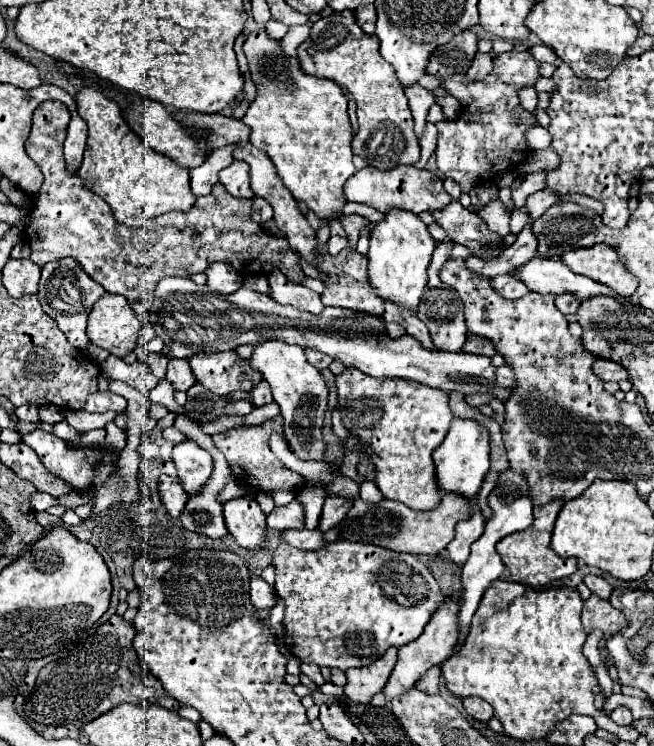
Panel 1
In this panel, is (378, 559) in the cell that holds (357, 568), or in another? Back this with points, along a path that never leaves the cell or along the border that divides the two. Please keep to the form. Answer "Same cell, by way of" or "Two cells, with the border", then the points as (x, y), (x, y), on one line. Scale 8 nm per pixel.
Same cell, by way of (368, 565)

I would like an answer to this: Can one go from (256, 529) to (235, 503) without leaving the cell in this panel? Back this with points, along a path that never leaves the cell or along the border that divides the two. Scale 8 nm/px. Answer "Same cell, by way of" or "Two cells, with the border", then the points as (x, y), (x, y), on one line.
Same cell, by way of (241, 521)

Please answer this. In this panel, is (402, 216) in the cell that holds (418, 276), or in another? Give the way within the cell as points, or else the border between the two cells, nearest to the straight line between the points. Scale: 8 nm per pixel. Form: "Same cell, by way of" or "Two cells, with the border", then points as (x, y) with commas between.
Same cell, by way of (413, 246)

